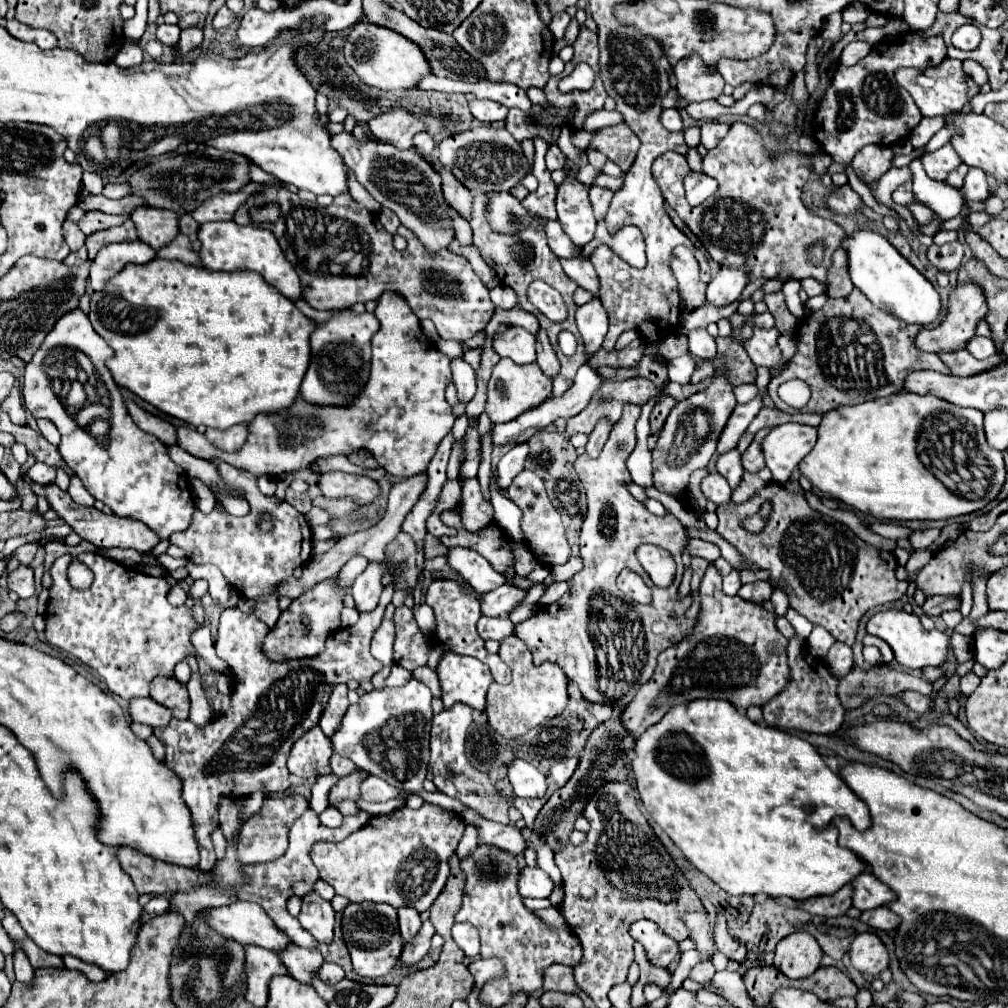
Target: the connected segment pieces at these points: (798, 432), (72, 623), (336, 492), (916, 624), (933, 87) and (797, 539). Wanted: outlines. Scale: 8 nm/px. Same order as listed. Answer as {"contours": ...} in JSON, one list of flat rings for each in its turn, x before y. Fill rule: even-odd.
{"contours":[[[784,423,768,433,762,443,762,451,774,481,786,483,790,479,798,463,812,451,816,437,816,427,800,423]],[[80,553,76,559,94,573,94,581,84,591,74,589,68,581,68,567,74,557,62,555,54,561,54,565,50,567,52,587,46,605,46,641,94,669,114,695,126,701,134,697,148,697,148,687,154,677,172,677,172,671,178,663,186,661,186,657,190,655,196,657,196,649,190,637,196,629,200,629,200,623,194,619,190,607,176,607,168,601,170,583,166,579,150,577,136,567,126,567,98,553]],[[340,471,320,475,318,487,322,489,324,497,330,497,330,499,348,497,348,499,354,499,356,505,360,507,370,505,380,492,379,485,374,479,366,475,348,475]],[[882,611,878,615,874,615,868,621,868,633,876,635,880,639,884,639,892,651,894,657,900,665,908,667,908,669,924,669,924,667,942,667,948,657,950,657,950,639,946,633,930,633,928,629,922,627,918,615,914,613,904,613,904,611]],[[946,59,936,69,930,69,930,71,898,69,896,71,896,81,912,95,912,99,920,107,922,115,926,115,926,117,958,113,958,111,964,109,966,103,970,103,970,99,974,95,980,93,980,87,964,73,962,61,956,61,956,59]],[[780,485,780,495,778,495,778,491,774,495,772,487,764,487,754,499,740,503,740,505,726,503,726,505,718,507,716,513,720,517,720,525,716,531,730,545,734,545,740,551,746,565,756,565,758,569,770,571,770,583,774,587,780,587,788,595,792,609,796,609,800,615,804,615,810,623,822,625,836,641,842,641,850,647,856,641,858,623,866,615,866,611,870,611,872,607,886,605,886,603,900,599,908,589,906,581,898,581,894,577,894,571,896,571,894,553,888,553,888,551,882,551,882,549,876,549,868,543,864,543,860,537,854,535,852,529,848,529,844,523,840,523,836,519,828,521,826,515,814,511,808,505,808,501,802,493,790,493,790,491,786,491,784,485],[764,501,772,503,772,513,770,513,768,525,760,535,752,535,738,525,738,517,754,515]]]}

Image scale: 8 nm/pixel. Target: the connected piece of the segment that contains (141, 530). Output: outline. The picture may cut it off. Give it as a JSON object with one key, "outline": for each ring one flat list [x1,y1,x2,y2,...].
{"outline":[[32,483,30,485,32,491,36,495,42,495,48,499,50,507,74,529,74,533,78,533,84,541,90,541,94,543,96,547,104,547,104,549,110,549,110,547,120,547,120,549,136,549,138,553,148,553,152,551,160,537,156,537,156,533,152,533,152,529,148,529,144,523,140,521,134,521,134,519,128,519,128,517,116,517,116,515,106,515,102,511,98,511,96,507,82,507,82,505,76,505,70,495,66,491,62,491,58,485,36,485]]}

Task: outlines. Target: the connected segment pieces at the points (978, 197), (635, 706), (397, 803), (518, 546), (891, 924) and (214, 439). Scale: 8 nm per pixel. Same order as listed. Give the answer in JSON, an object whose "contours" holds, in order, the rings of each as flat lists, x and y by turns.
{"contours":[[[976,167,968,169,968,175,966,175,964,187,962,187,962,195,964,195,964,199,970,199,970,201,986,201,988,199,988,195,990,195,988,179,980,169,976,169]],[[710,563,700,585,700,623,692,635,660,653,652,679,644,683,636,697,624,707,622,721,634,741,658,723,672,705,716,697,730,701,736,709,748,709,750,705,760,707,788,685,788,639,776,629,776,615,744,599,718,599,722,597,720,581,718,569]],[[358,797,358,799,356,799,356,805,358,805,360,811,366,811,366,813,370,813,370,815,382,815,382,813,390,813,390,811,394,811,394,809,400,809,400,807,404,805,404,801,392,799,392,801,388,801,388,803,368,803,368,801,364,801,362,797]],[[508,537,508,541,512,541,512,553,516,553,516,565,514,565,516,575,522,575,522,577,528,575,538,565,536,557,528,551,528,547,524,545,524,541,514,541,510,537]],[[878,907,878,909,864,911,860,919,864,923,868,923,870,927,880,929,880,931,896,931,900,927,900,917,896,913,892,913,888,907]],[[236,425,230,429,206,429,206,437,210,443,220,447,222,451,236,451,238,447,244,445,248,437,248,425]]]}

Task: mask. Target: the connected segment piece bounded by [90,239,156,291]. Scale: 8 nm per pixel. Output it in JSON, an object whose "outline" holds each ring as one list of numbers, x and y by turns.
{"outline":[[124,241,124,243,112,243,106,245,98,257,92,261,90,269,90,285,94,291,102,291,104,283,120,273,124,265,128,263,148,263,156,257,156,251,150,245,144,245,144,241]]}

